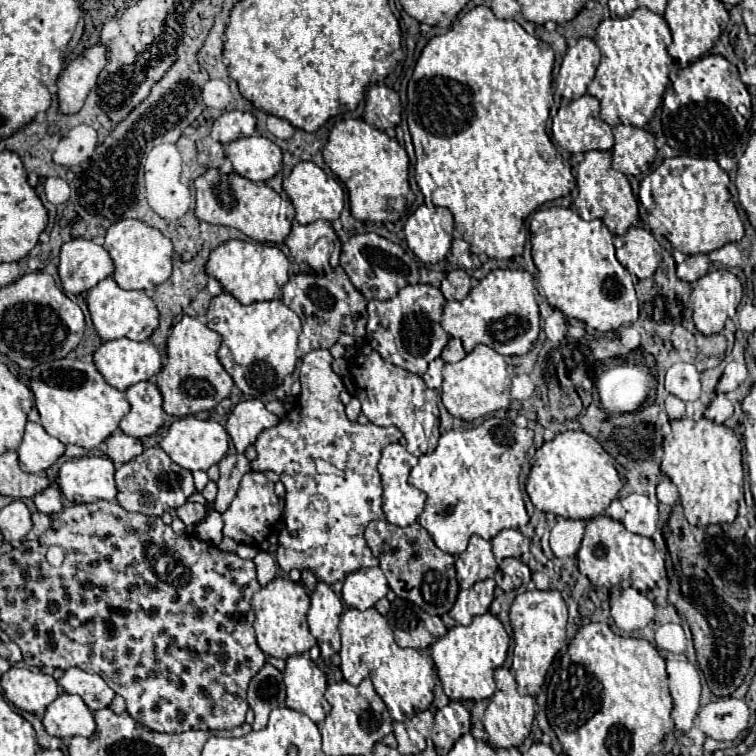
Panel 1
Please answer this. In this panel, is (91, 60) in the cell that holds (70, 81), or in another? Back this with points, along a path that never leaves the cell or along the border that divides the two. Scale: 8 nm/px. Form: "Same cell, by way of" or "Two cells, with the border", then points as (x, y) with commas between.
Same cell, by way of (85, 69)

